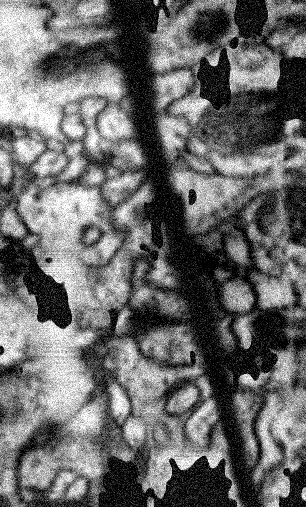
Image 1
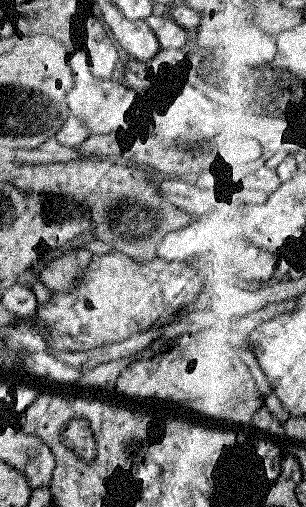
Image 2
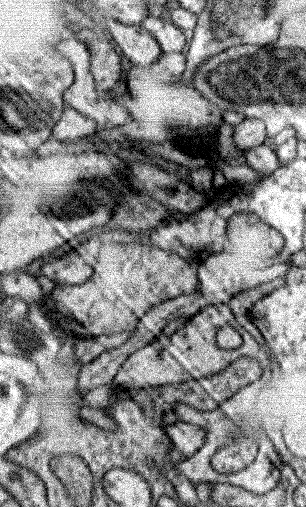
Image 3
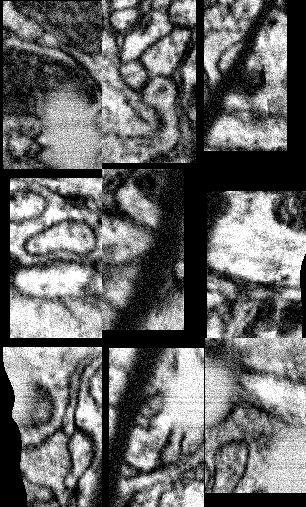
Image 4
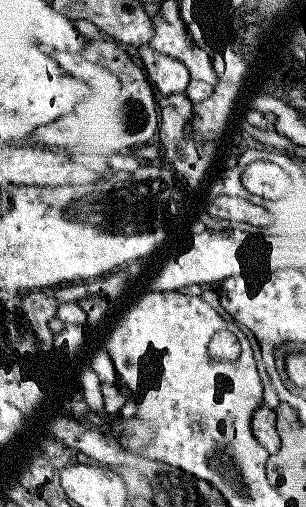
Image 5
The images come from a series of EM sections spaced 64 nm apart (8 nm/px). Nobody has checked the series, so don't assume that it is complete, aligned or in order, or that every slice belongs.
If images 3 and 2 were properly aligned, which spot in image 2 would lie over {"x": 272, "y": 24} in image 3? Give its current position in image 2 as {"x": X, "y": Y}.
{"x": 268, "y": 43}

